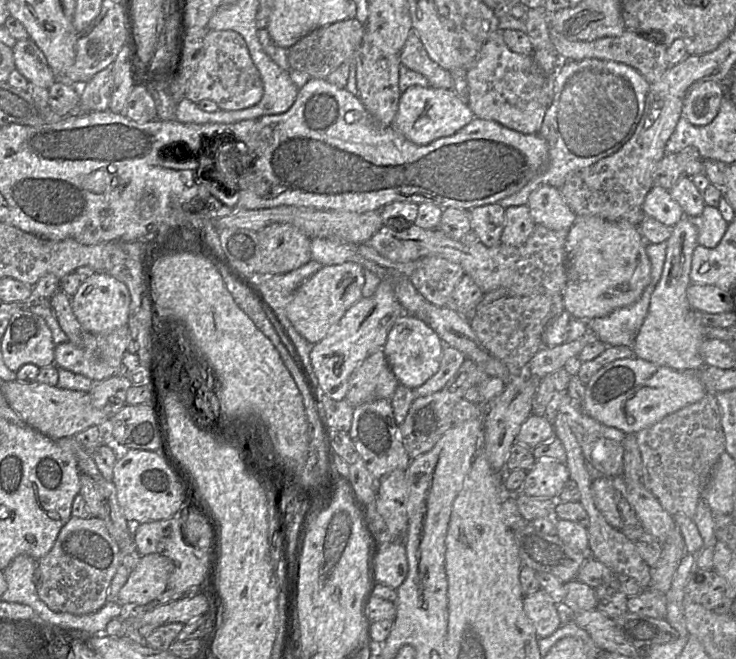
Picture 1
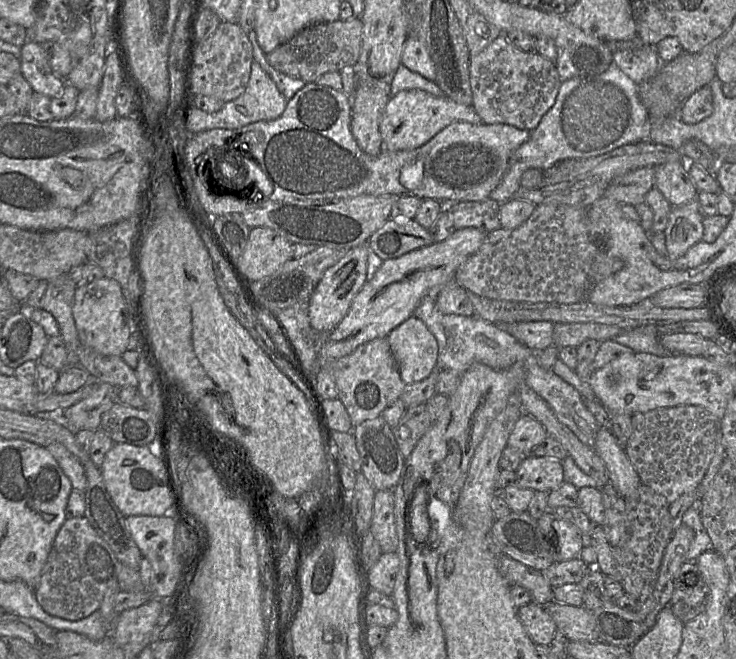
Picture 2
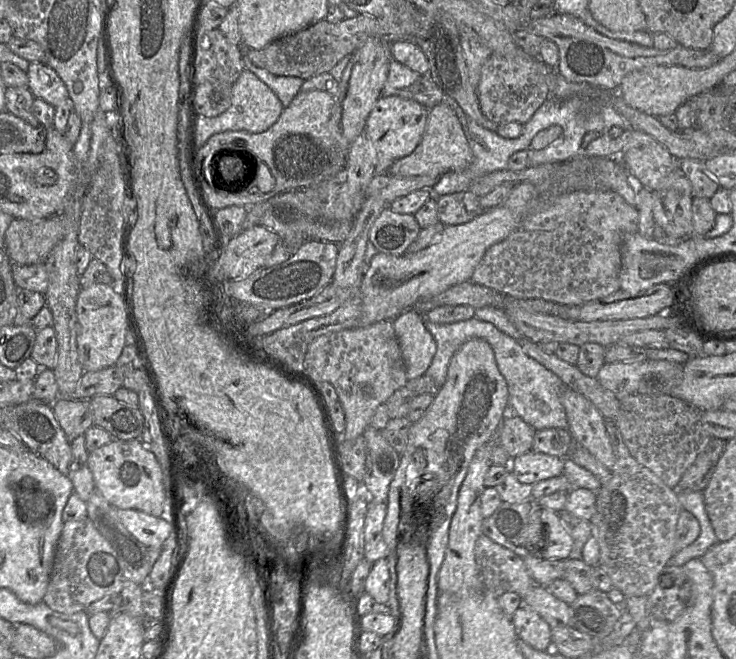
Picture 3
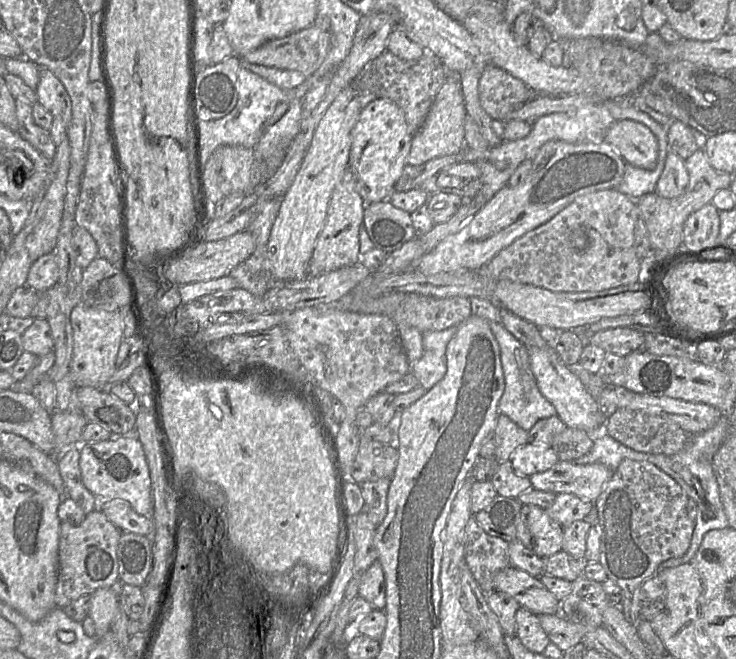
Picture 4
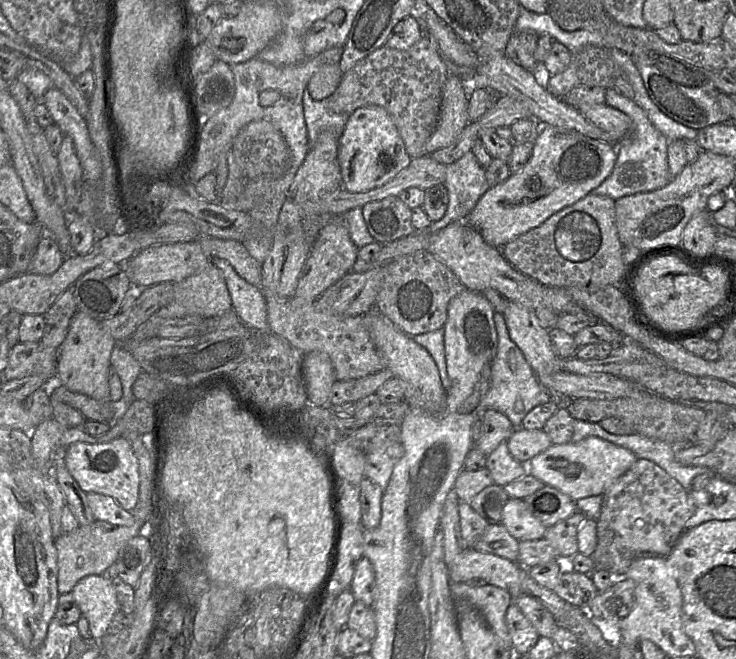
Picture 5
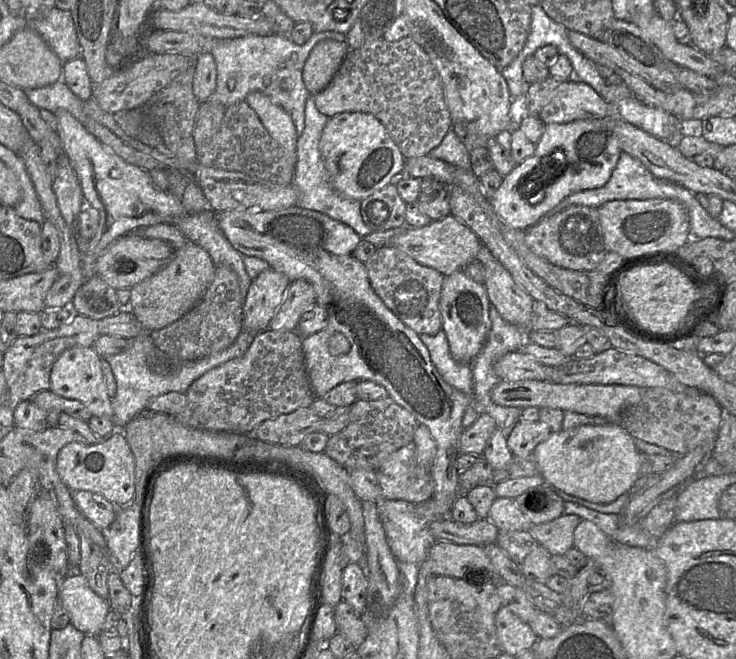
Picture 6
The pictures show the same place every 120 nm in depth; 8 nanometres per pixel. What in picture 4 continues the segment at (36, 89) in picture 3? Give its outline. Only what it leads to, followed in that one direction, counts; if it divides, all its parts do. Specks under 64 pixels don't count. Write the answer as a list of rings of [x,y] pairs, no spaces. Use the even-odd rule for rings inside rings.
[[[40,68],[39,83],[36,88],[38,102],[53,117],[59,117],[69,124],[72,116],[71,99],[62,82],[46,68]]]

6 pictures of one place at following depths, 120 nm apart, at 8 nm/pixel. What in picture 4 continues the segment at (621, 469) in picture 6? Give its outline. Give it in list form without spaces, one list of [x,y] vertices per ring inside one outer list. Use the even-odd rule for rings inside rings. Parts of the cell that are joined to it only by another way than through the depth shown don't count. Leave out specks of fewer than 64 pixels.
[[[559,460],[550,469],[529,477],[532,487],[554,494],[573,494],[594,503],[614,470],[601,463],[576,464]]]

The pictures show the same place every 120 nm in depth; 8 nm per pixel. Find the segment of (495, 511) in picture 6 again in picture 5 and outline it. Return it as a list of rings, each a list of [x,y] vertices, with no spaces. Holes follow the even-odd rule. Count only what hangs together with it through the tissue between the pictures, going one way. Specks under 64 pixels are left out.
[[[509,498],[506,502],[502,525],[519,541],[542,539],[547,528],[531,513],[523,500],[516,498]]]

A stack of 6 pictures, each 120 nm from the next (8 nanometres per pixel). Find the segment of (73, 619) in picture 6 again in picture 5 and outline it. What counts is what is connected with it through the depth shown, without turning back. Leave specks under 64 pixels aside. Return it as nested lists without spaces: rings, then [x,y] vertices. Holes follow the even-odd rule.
[[[89,575],[82,578],[71,591],[77,602],[81,614],[88,621],[93,638],[102,638],[113,619],[116,612],[119,611],[119,605],[112,580],[103,575]]]

